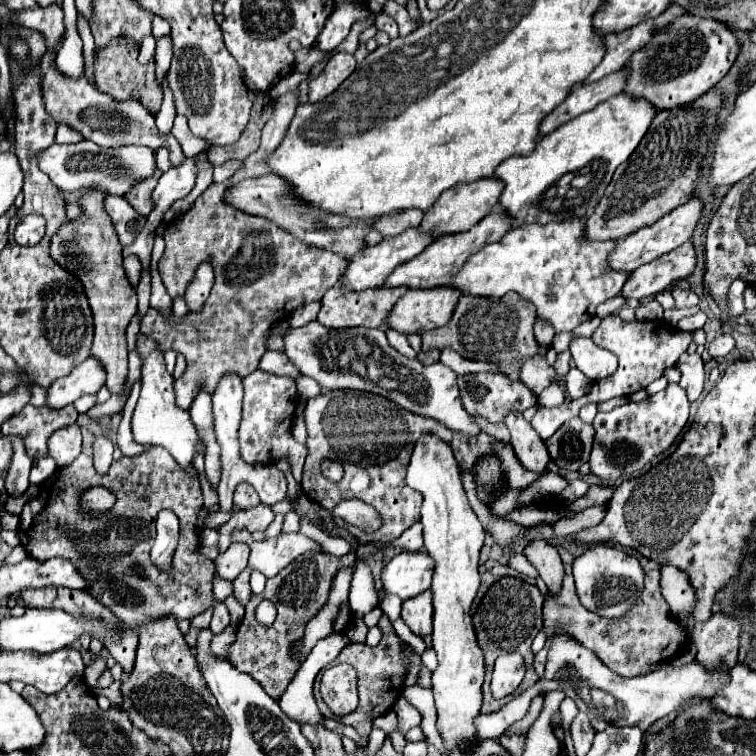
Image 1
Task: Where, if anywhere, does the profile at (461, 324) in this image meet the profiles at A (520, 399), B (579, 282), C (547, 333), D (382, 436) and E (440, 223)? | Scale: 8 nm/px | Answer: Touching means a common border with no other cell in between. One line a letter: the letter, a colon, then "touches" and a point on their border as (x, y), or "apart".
A: touches (509, 376)
B: touches (503, 296)
C: touches (534, 335)
D: apart
E: apart

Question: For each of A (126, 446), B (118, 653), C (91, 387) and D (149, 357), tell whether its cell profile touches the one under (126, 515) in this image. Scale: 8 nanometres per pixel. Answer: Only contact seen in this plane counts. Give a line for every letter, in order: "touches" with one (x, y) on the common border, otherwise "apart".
A: touches (135, 455)
B: touches (129, 626)
C: apart
D: touches (171, 455)

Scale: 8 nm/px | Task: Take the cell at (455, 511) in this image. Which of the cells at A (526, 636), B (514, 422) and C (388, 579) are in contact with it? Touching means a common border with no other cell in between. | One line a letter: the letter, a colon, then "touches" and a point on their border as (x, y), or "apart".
A: touches (483, 661)
B: apart
C: touches (432, 567)

